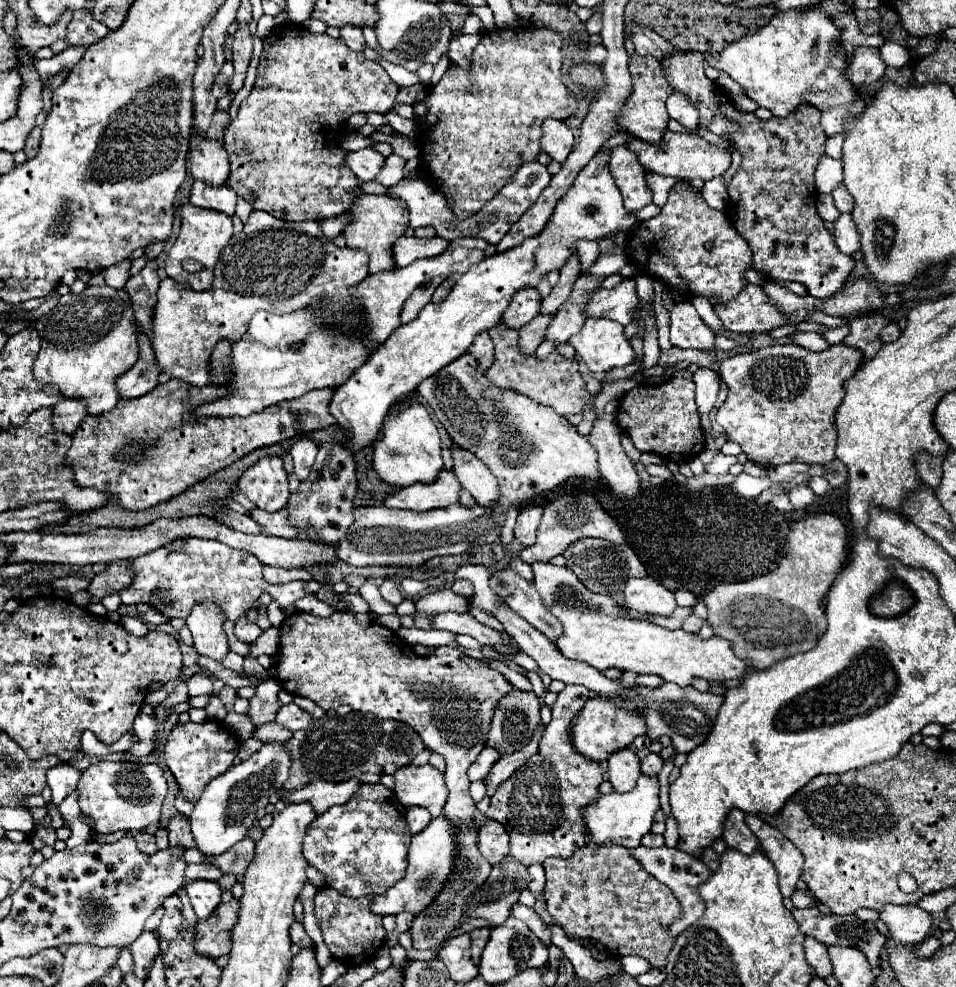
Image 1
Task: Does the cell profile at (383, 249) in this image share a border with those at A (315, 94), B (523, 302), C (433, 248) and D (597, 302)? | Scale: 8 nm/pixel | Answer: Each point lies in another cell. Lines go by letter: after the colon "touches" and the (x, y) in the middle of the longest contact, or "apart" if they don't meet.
A: touches (355, 201)
B: apart
C: touches (392, 251)
D: apart

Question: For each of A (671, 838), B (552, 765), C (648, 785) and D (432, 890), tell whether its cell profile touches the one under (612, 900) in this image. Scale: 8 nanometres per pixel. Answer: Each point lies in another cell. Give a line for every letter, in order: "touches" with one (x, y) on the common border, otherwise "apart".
A: apart
B: touches (564, 858)
C: touches (610, 843)
D: apart

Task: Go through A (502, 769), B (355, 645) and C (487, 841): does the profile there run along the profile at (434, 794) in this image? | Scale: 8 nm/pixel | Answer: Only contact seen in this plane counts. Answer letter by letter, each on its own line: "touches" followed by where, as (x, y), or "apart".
A: apart
B: touches (447, 790)
C: apart

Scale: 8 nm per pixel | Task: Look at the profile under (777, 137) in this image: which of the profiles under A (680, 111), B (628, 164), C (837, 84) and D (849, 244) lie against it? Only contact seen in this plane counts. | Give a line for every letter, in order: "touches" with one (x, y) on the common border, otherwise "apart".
A: touches (692, 104)
B: apart
C: touches (797, 108)
D: touches (837, 247)

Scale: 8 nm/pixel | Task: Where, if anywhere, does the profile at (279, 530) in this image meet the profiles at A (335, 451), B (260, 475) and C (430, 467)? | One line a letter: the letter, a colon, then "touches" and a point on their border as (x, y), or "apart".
A: touches (291, 523)
B: touches (270, 511)
C: apart

